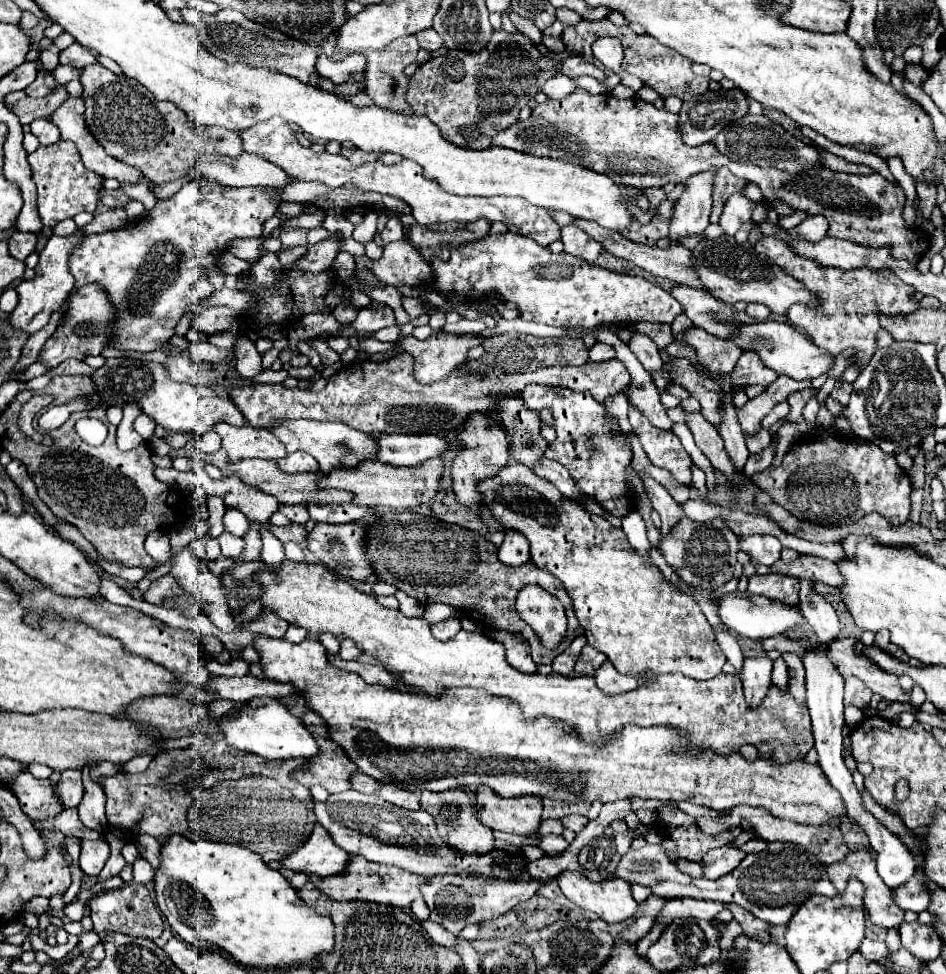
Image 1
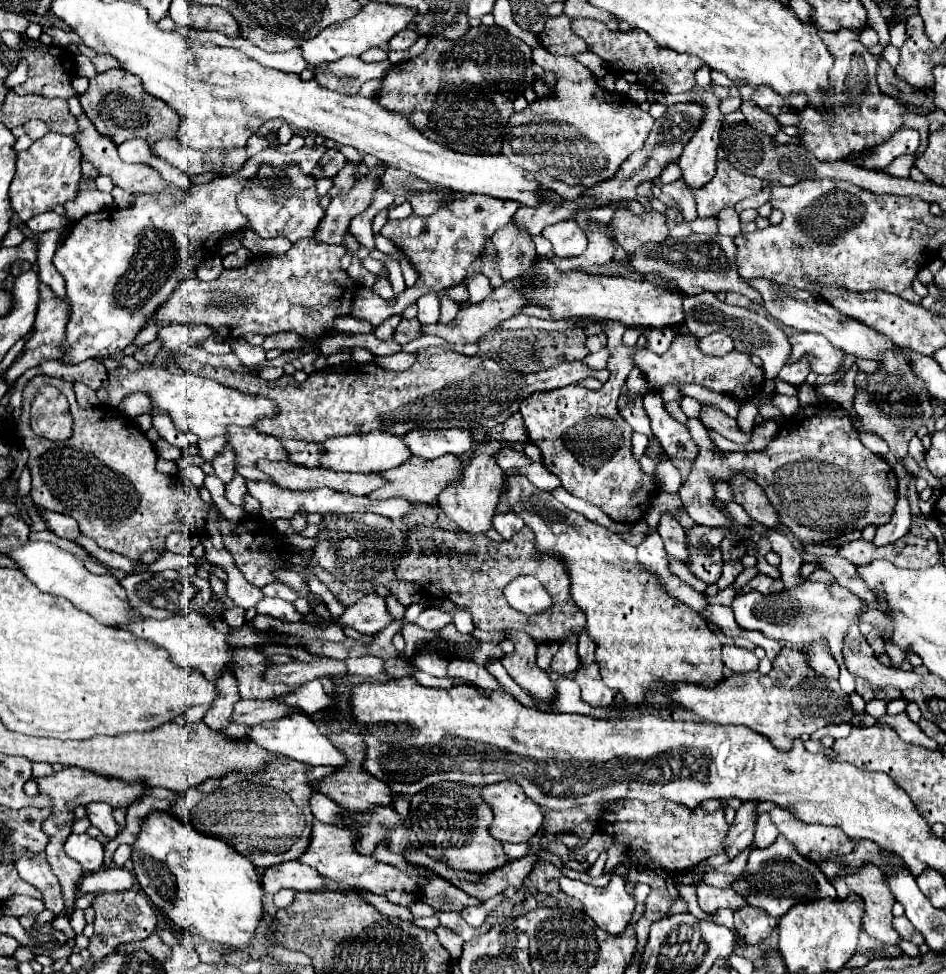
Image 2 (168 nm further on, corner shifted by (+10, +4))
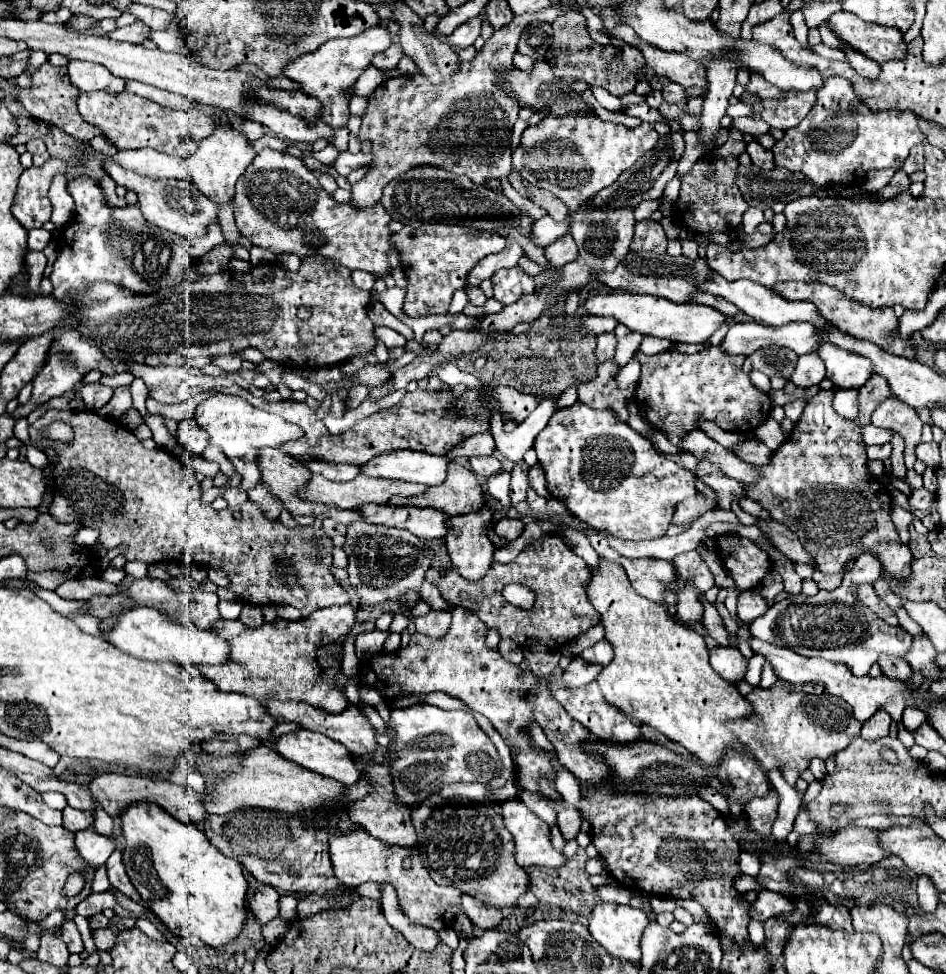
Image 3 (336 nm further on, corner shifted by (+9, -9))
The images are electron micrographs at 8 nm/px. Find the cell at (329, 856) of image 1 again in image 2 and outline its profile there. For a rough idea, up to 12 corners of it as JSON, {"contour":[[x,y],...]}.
{"contour":[[314,821],[300,857],[326,879],[408,907],[416,875],[356,853],[352,831]]}

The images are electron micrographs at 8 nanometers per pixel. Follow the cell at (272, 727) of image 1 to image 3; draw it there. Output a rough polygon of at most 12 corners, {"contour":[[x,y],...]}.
{"contour":[[283,734],[277,752],[287,760],[353,786],[357,758],[323,734]]}

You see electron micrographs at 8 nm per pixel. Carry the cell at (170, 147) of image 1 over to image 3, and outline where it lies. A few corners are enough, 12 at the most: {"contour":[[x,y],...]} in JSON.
{"contour":[[121,92],[81,94],[83,120],[119,150],[189,158],[209,116]]}

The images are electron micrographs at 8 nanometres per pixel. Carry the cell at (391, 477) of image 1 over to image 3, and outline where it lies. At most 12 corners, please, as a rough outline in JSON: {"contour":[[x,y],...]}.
{"contour":[[451,462],[443,484],[389,504],[461,516],[487,504],[475,472]]}

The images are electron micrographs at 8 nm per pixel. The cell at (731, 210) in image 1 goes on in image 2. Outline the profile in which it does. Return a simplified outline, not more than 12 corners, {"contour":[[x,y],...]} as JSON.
{"contour":[[718,217],[696,219],[690,223],[694,233],[716,235]]}

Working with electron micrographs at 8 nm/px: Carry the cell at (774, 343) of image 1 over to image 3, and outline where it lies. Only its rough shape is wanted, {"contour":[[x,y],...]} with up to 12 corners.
{"contour":[[829,342],[817,354],[827,378],[839,388],[859,390],[875,374],[865,356]]}

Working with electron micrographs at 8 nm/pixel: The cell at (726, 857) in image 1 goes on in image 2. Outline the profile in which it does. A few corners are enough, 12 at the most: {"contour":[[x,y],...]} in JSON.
{"contour":[[758,803],[736,811],[724,853],[734,859],[752,845]]}

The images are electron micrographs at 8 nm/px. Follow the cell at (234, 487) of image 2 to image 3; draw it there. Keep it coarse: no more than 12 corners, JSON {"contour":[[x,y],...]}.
{"contour":[[215,394],[197,422],[243,476],[259,482],[259,448],[303,430],[241,396]]}

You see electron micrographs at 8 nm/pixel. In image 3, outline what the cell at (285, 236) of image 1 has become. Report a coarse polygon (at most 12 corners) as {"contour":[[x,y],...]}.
{"contour":[[261,150],[237,180],[253,246],[391,274],[381,202],[321,190],[287,152]]}

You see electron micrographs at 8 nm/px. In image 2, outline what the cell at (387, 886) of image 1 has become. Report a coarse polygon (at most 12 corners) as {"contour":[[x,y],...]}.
{"contour":[[284,861],[266,869],[266,893],[278,889],[320,891],[324,879],[300,861]]}

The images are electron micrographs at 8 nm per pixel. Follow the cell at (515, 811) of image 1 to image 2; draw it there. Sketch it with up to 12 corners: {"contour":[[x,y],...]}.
{"contour":[[514,781],[484,785],[494,839],[528,843],[544,819]]}

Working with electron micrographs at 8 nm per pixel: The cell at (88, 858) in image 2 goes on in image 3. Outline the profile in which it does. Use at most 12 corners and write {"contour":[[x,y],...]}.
{"contour":[[93,826],[75,834],[81,858],[91,868],[107,862],[115,838]]}

